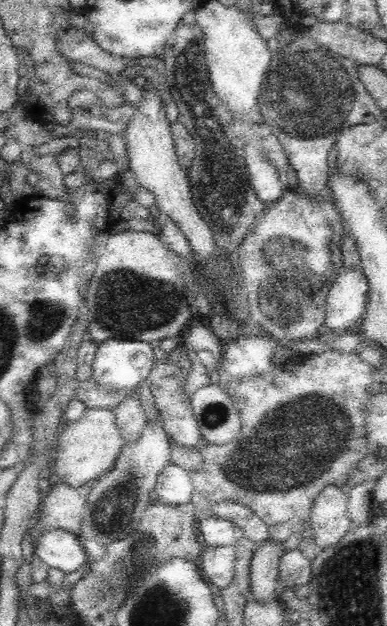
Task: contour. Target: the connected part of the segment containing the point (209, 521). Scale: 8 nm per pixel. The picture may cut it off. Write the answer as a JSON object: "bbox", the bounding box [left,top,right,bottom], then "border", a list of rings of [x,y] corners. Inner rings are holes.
{"bbox":[197,518,245,546],"border":[[[206,518],[197,524],[198,533],[204,546],[234,546],[245,536],[244,531],[224,518]]]}

